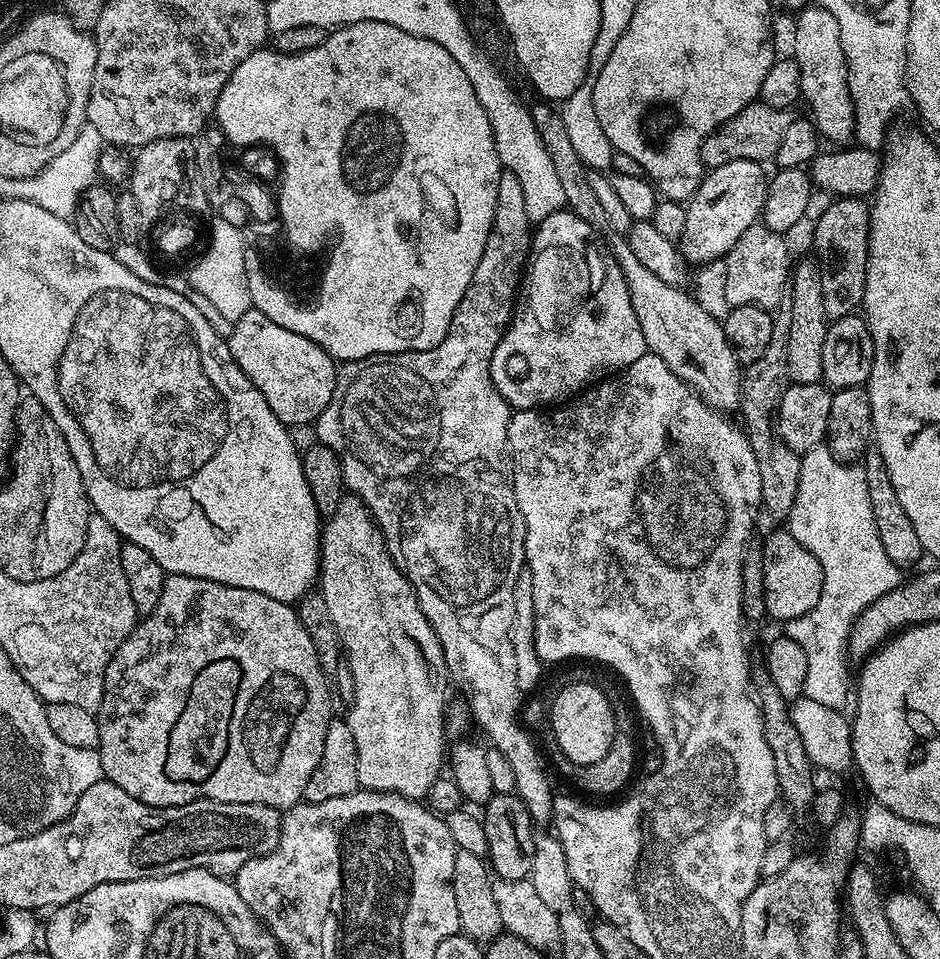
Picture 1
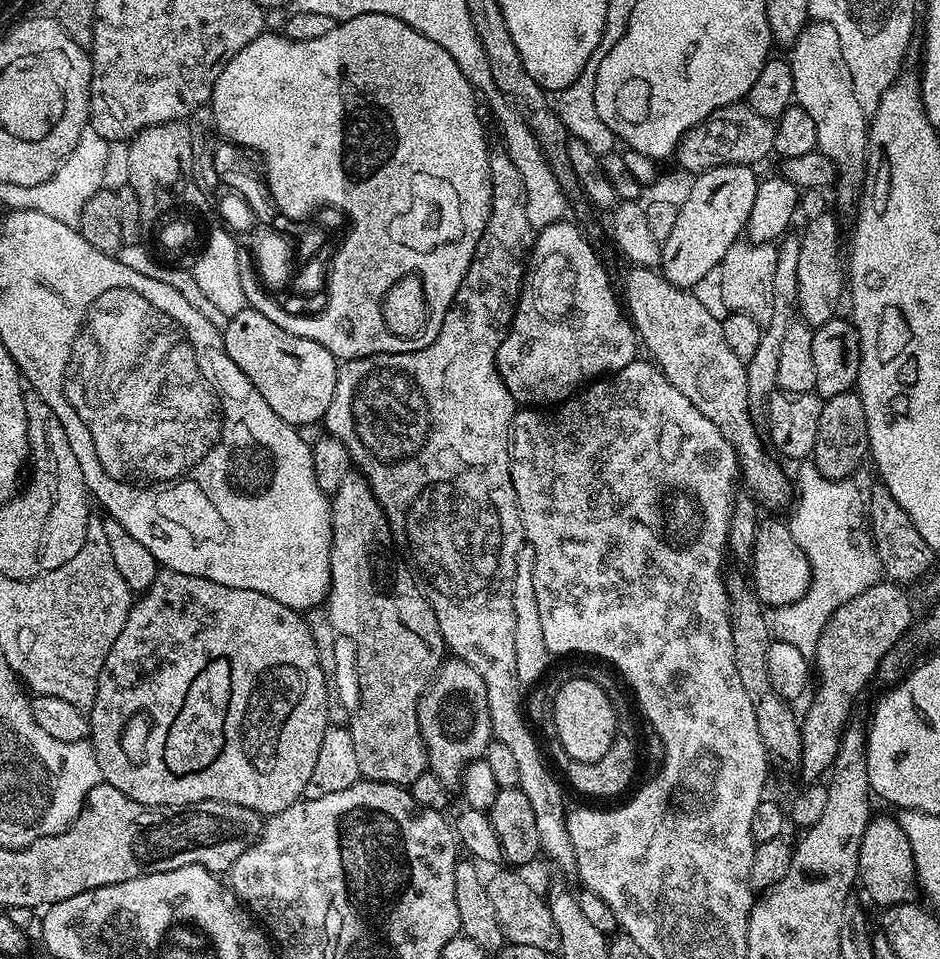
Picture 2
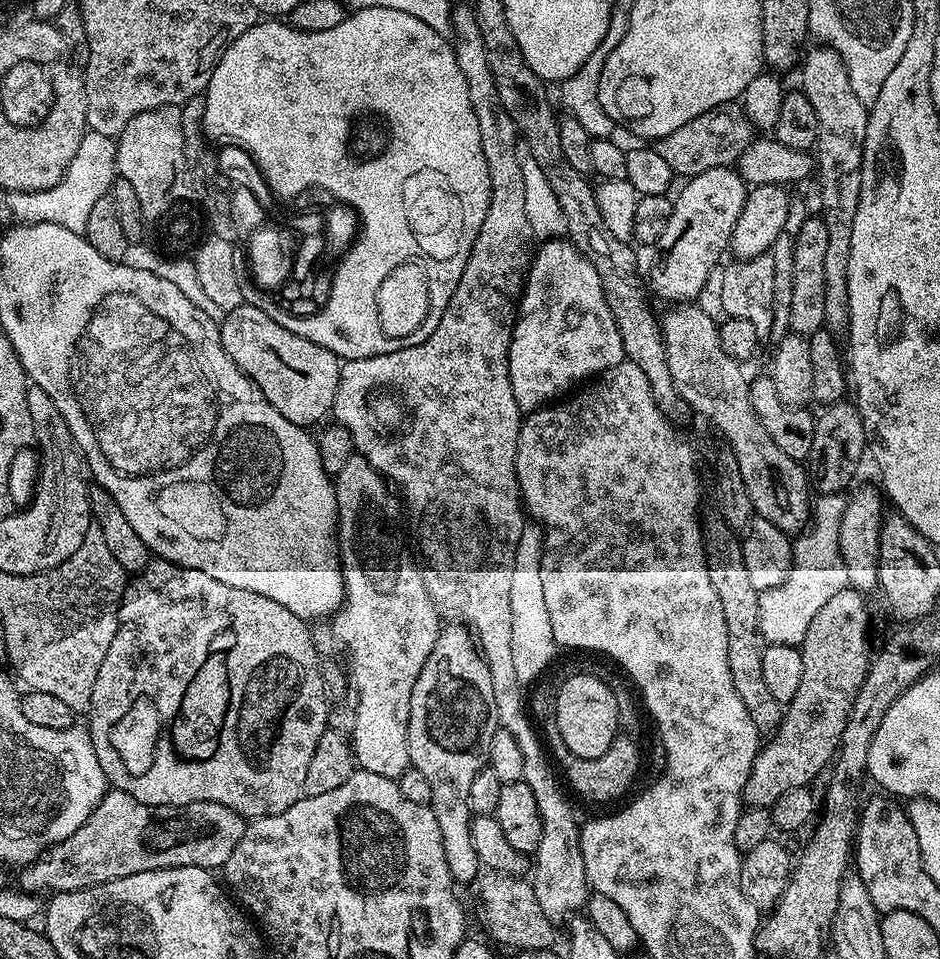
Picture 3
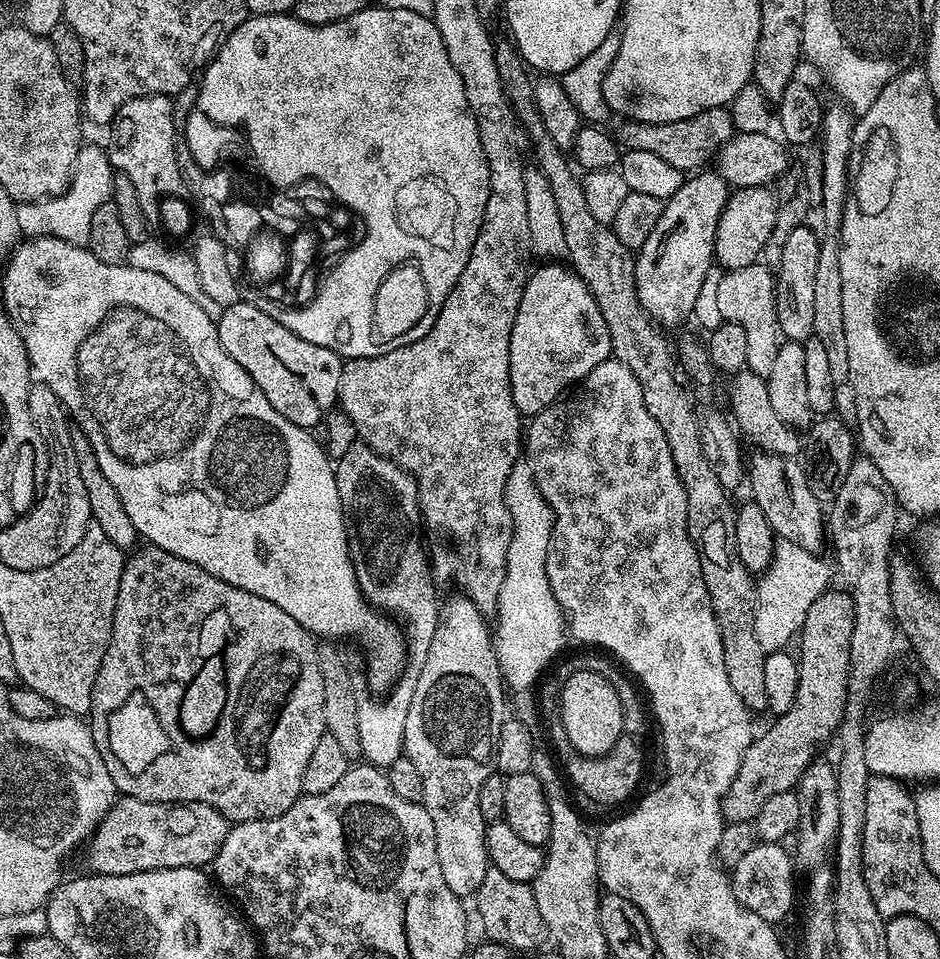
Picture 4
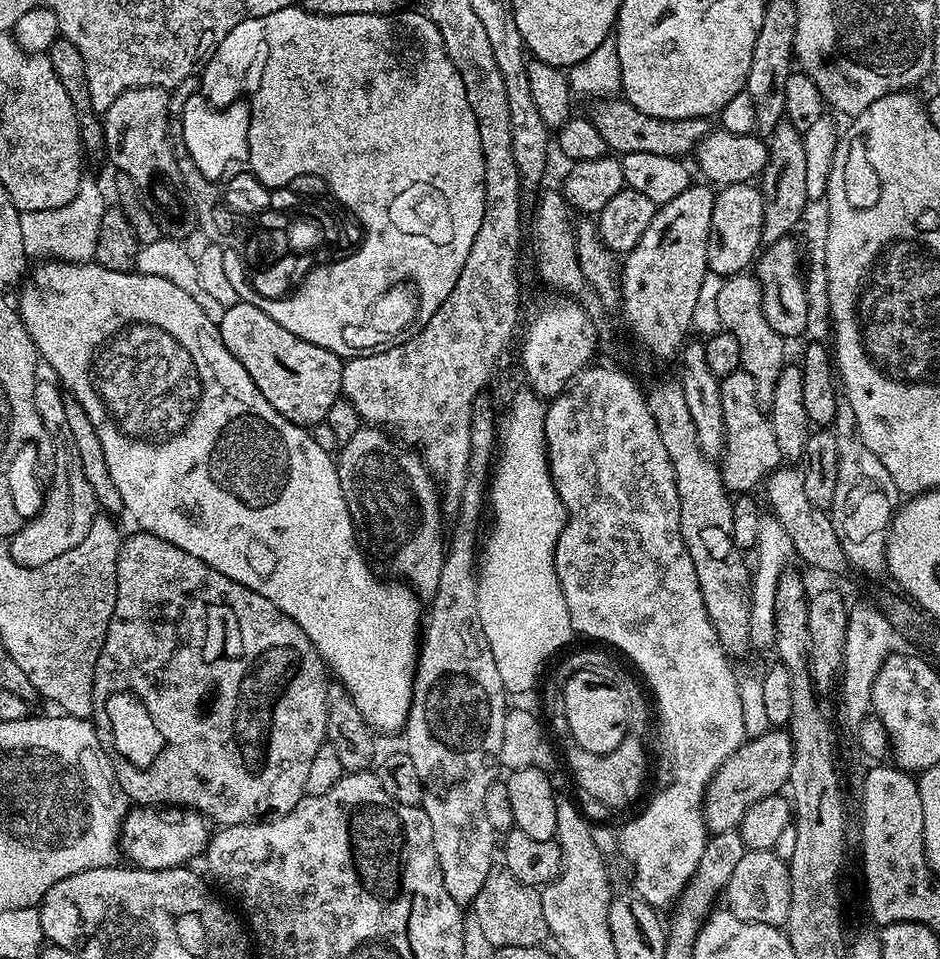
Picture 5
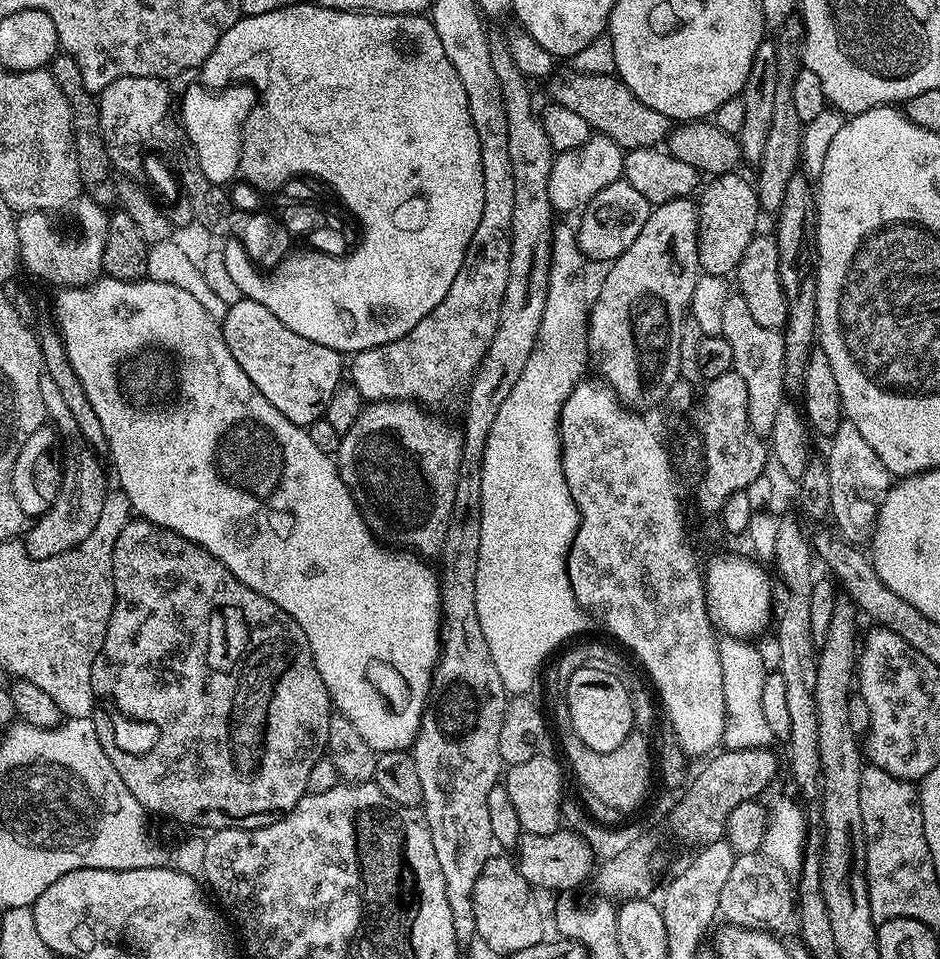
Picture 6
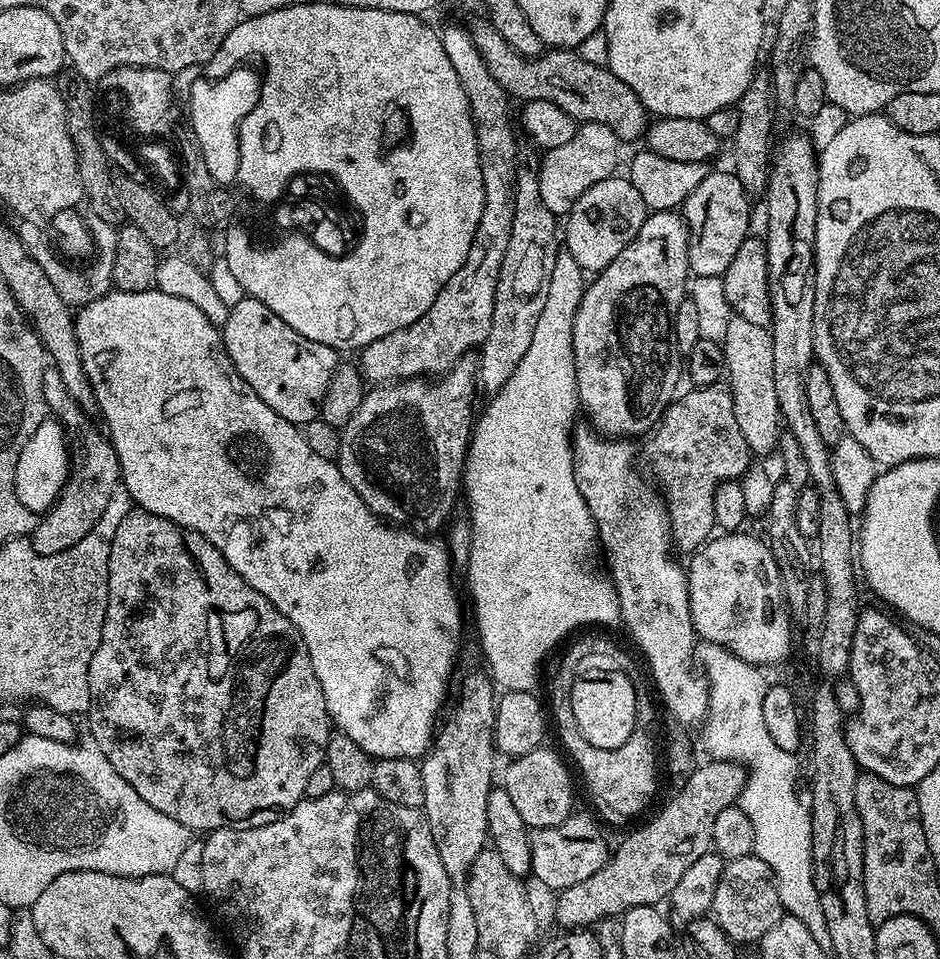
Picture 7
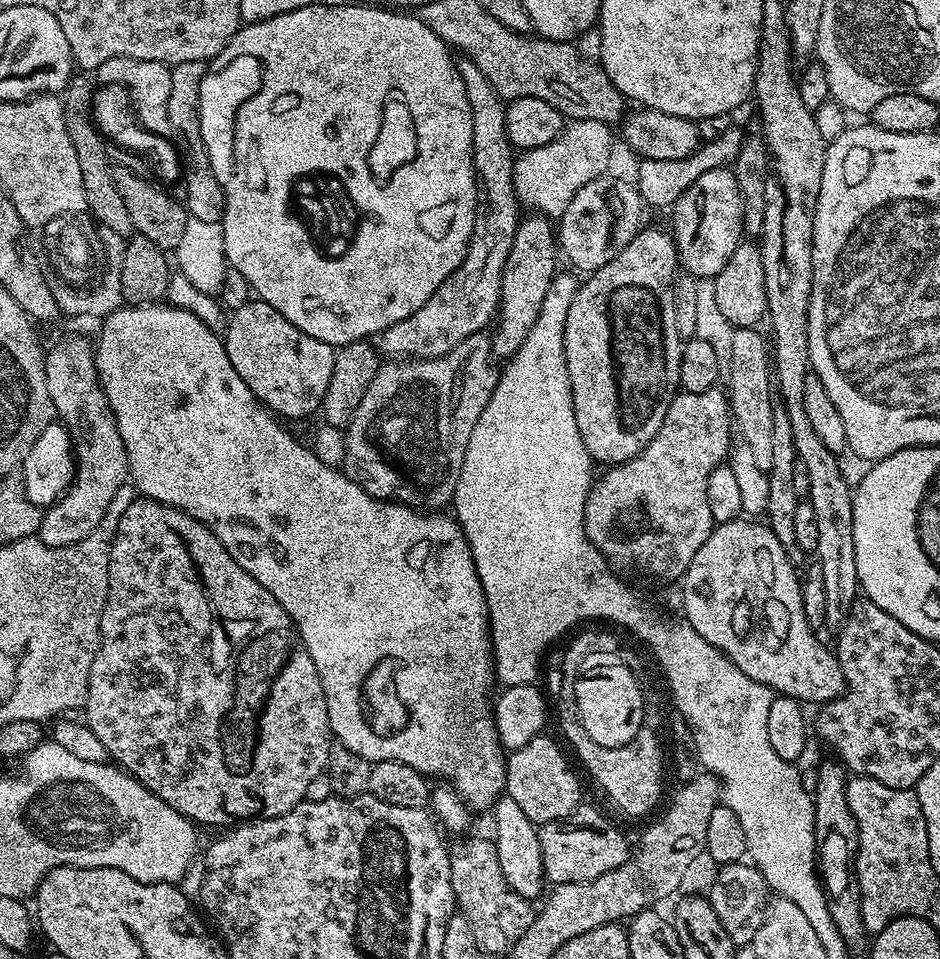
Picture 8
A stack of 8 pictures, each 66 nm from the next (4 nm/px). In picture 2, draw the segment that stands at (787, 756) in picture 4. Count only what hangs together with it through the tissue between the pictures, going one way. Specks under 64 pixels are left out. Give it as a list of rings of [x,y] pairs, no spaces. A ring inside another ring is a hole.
[[[895,582],[870,586],[841,606],[822,630],[814,657],[815,671],[816,668],[820,671],[820,685],[808,713],[803,713],[800,726],[804,749],[799,775],[805,776],[805,781],[819,781],[831,769],[842,734],[850,723],[848,715],[852,712],[852,703],[871,682],[872,676],[874,680],[879,673],[882,658],[886,658],[888,651],[912,627],[914,615],[908,591],[905,585]]]

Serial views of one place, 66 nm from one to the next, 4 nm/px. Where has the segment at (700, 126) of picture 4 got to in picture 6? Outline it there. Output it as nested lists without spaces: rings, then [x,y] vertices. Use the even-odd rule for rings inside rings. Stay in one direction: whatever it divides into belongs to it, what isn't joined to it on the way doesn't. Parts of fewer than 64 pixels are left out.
[[[567,70],[559,76],[553,75],[547,81],[546,87],[550,95],[551,103],[566,106],[566,110],[574,110],[574,114],[586,118],[586,122],[592,127],[593,133],[610,138],[619,148],[654,148],[663,145],[667,141],[669,132],[672,131],[673,121],[666,118],[666,114],[658,114],[658,110],[650,110],[646,102],[639,100],[634,93],[625,86],[615,75],[599,76],[598,74],[586,74],[575,70]]]

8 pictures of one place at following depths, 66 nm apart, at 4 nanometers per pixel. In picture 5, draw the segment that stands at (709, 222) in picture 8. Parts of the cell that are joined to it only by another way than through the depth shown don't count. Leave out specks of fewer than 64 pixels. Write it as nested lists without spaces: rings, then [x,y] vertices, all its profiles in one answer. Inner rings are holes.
[[[755,183],[726,184],[716,192],[712,235],[708,238],[708,271],[723,276],[738,276],[755,261],[762,243],[762,194]]]

